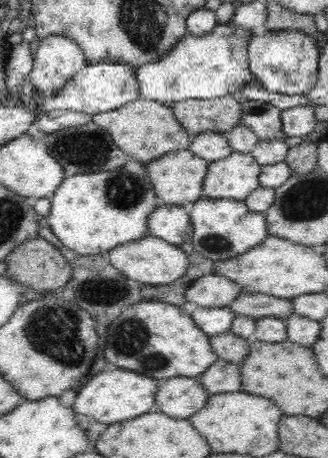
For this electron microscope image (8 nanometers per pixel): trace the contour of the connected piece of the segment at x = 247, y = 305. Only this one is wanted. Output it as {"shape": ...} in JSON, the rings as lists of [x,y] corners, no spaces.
{"shape":[[[260,292],[240,294],[228,307],[238,316],[251,315],[256,318],[277,317],[287,320],[291,315],[296,314],[291,298],[274,297]]]}

